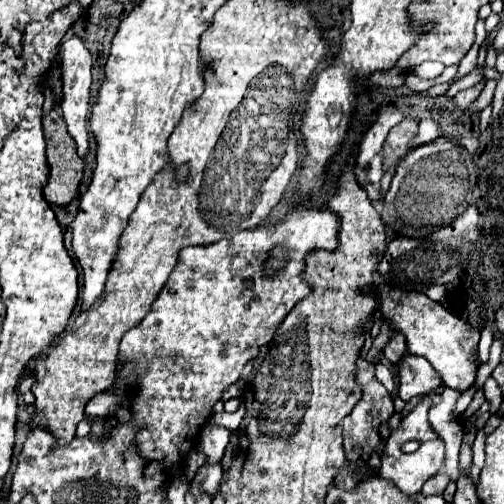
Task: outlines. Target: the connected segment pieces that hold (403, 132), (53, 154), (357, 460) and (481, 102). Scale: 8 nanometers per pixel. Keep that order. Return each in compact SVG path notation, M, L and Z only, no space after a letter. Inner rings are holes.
M403 118L397 126L393 126L383 144L383 172L389 170L391 164L399 162L409 152L409 142L417 136L419 120Z
M51 110L47 116L43 116L43 132L45 132L45 142L47 142L47 162L51 166L51 176L49 176L49 182L47 182L45 190L43 190L43 194L45 194L49 204L67 206L77 196L79 182L83 178L85 162L77 154L75 140L69 136L65 120L63 120L63 116L57 110Z
M359 368L357 370L357 376L355 376L355 382L363 388L363 398L355 404L351 416L345 416L341 426L343 426L343 444L345 444L345 450L347 450L347 458L351 462L351 466L347 470L343 470L343 474L339 474L335 480L337 480L337 486L339 488L351 488L355 486L355 482L359 480L365 480L363 476L353 476L353 472L357 472L359 468L365 468L367 466L367 460L371 456L371 452L383 452L383 446L387 444L387 438L389 438L389 418L393 414L393 400L391 400L391 394L385 390L385 386L375 378L373 374L373 368Z
M487 80L487 84L485 84L485 88L483 88L483 92L479 94L479 98L472 102L469 109L472 111L481 111L485 107L493 104L493 92L495 92L495 80Z

